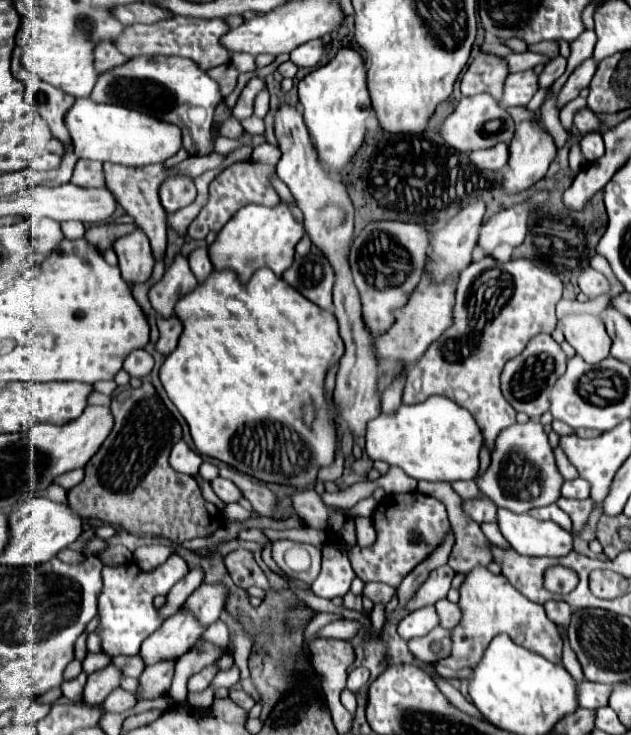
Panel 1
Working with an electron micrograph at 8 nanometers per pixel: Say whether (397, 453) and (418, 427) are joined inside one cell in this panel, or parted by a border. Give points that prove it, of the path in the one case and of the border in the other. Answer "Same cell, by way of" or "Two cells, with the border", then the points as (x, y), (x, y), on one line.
Same cell, by way of (412, 441)

